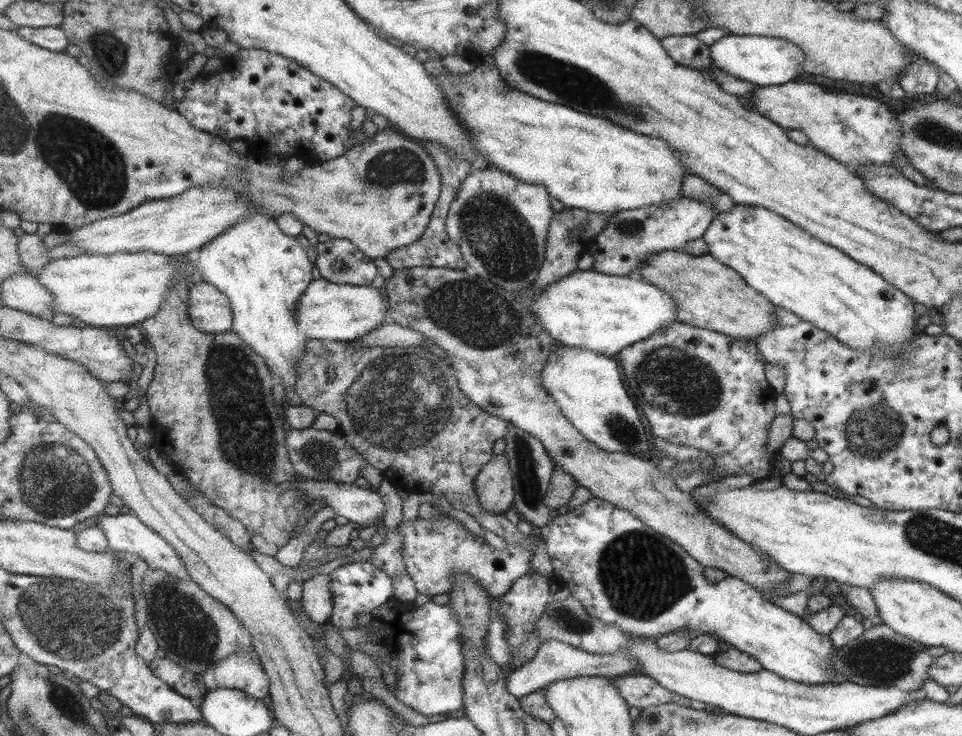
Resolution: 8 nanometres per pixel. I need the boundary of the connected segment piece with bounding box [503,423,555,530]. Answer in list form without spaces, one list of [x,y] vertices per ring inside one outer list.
[[[513,423],[509,425],[509,430],[504,436],[504,442],[505,451],[503,454],[507,455],[509,465],[513,469],[514,491],[516,492],[515,509],[537,530],[545,526],[553,515],[541,500],[543,500],[543,496],[547,492],[555,466],[551,464],[551,458],[546,454],[541,441],[530,432],[525,432],[521,427],[515,426]]]

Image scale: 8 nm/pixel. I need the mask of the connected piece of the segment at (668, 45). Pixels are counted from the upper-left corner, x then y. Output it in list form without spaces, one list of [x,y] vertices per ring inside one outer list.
[[[694,35],[668,36],[660,43],[668,56],[685,68],[705,69],[711,66],[709,47],[695,39]]]

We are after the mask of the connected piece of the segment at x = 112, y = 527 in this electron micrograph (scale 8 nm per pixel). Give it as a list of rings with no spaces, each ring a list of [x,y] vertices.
[[[135,513],[105,514],[98,520],[97,525],[107,537],[112,551],[137,554],[151,569],[162,568],[172,575],[181,577],[183,580],[191,579],[178,552],[164,538],[161,538],[157,532],[149,528]]]

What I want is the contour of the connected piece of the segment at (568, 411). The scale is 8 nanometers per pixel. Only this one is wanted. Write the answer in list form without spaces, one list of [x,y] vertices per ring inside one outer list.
[[[563,346],[559,350],[551,350],[541,368],[541,385],[569,424],[605,452],[624,452],[637,457],[647,456],[652,451],[651,434],[645,432],[638,409],[631,404],[623,388],[621,372],[613,358],[605,358],[583,348]]]

